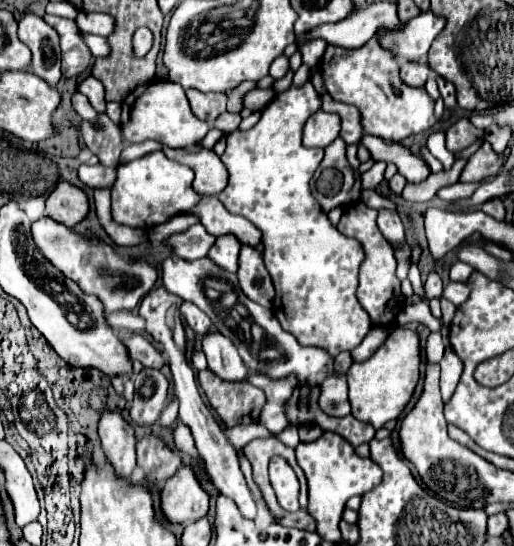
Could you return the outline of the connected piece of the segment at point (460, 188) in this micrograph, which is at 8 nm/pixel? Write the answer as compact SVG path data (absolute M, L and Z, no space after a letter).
M489 178L489 179L487 179L487 180L483 181L483 182L481 182L481 183L461 183L461 182L458 181L458 182L455 183L455 184L452 184L452 185L449 185L449 186L445 186L445 187L439 189L438 192L436 193L436 196L437 196L439 199L444 200L444 201L447 201L447 202L457 201L457 200L460 200L460 199L467 199L467 198L469 198L469 197L472 196L472 194L474 193L474 191L475 191L482 183L484 183L484 182L486 182L486 181L490 181L490 180L492 180L492 179L493 179L493 178Z

